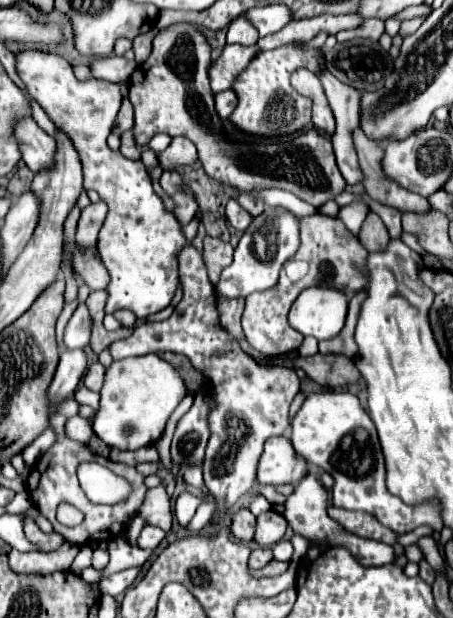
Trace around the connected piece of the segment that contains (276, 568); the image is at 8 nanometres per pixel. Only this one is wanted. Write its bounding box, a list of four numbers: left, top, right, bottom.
[252,561,288,577]

